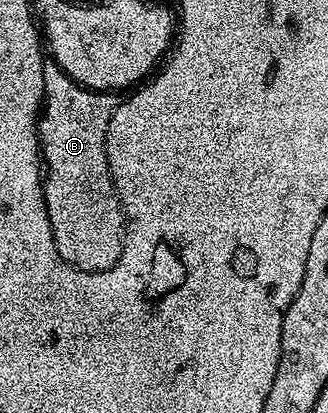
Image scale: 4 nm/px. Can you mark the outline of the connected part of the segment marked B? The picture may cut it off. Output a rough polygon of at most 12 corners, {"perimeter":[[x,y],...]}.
{"perimeter":[[44,63],[44,209],[84,273],[124,250],[106,135],[121,94]]}

